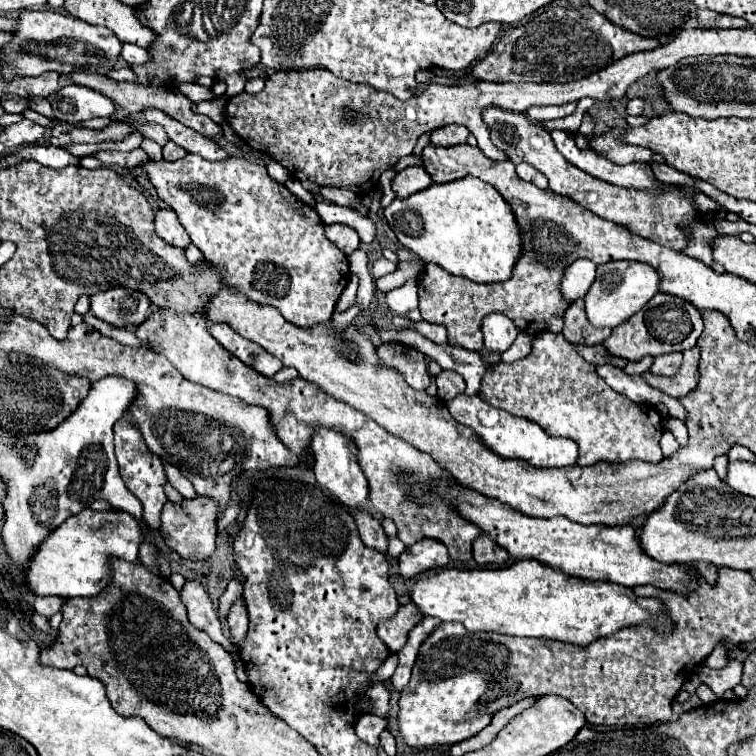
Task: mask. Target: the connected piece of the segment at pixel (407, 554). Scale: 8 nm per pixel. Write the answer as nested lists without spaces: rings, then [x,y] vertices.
[[[424,539],[418,541],[416,545],[408,547],[400,555],[400,573],[410,579],[422,571],[436,569],[436,567],[446,567],[450,557],[448,557],[448,547],[442,541],[432,541]]]

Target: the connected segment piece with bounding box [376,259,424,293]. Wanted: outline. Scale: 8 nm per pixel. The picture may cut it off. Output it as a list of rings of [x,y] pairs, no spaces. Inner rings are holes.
[[[400,261],[398,269],[390,275],[384,275],[376,281],[376,289],[382,293],[388,293],[390,289],[402,287],[406,281],[418,281],[422,277],[424,271],[424,263],[418,261]]]

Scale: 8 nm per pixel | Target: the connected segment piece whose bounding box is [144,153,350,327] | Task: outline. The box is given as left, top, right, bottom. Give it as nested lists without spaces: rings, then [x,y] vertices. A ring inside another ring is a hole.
[[[188,153],[174,163],[164,159],[148,161],[144,163],[144,169],[152,179],[158,197],[176,211],[192,243],[204,253],[212,267],[220,269],[220,281],[224,287],[238,291],[254,303],[276,307],[286,321],[298,327],[312,327],[330,321],[336,301],[348,283],[348,259],[326,239],[324,223],[318,213],[292,195],[284,185],[272,181],[264,163],[254,163],[244,157],[230,157],[214,163]]]

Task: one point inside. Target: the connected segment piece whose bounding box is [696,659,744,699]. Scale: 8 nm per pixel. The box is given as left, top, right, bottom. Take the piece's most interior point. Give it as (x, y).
(719, 680)

